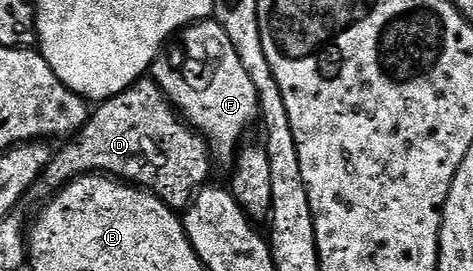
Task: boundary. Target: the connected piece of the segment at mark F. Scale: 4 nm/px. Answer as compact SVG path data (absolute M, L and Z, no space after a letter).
M214 19L187 24L180 39L182 57L173 64L166 54L159 54L154 60L152 79L161 86L178 115L206 139L211 157L215 161L233 161L243 143L242 135L260 120L256 86L252 86L252 78L248 78L232 41L224 34L224 26Z

